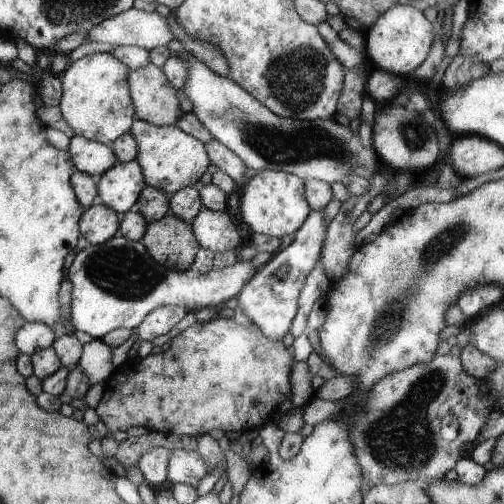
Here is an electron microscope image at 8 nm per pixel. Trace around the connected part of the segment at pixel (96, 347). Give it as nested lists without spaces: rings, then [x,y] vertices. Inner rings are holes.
[[[93,339],[83,346],[83,352],[76,365],[79,365],[88,377],[91,386],[106,381],[114,370],[112,348],[101,339]]]

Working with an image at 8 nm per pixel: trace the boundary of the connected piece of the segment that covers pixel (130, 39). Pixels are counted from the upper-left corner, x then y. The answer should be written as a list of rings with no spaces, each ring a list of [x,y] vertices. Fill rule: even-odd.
[[[126,10],[102,22],[85,34],[88,41],[112,46],[131,45],[145,50],[167,46],[175,37],[168,28],[167,18],[157,11]]]

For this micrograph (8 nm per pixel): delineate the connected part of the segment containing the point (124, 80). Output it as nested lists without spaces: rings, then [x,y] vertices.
[[[109,53],[88,54],[80,60],[71,60],[62,74],[63,94],[59,108],[77,136],[110,146],[122,134],[129,133],[136,121],[129,74],[130,68]]]

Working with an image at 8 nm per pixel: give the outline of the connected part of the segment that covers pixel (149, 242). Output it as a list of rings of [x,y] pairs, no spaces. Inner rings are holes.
[[[172,214],[148,224],[142,242],[149,255],[169,270],[188,271],[201,250],[193,226]]]

